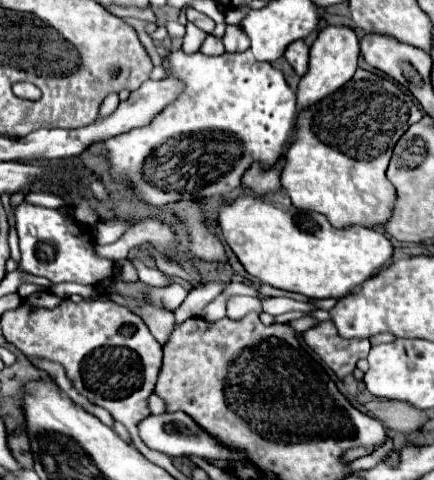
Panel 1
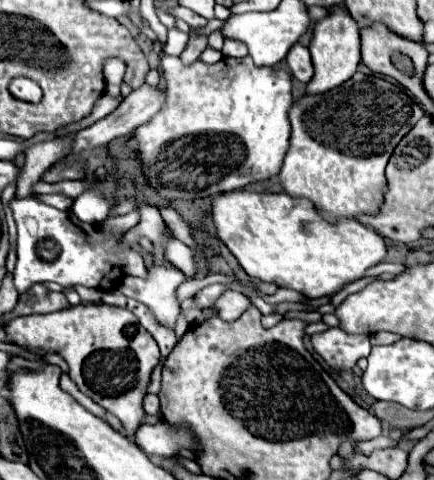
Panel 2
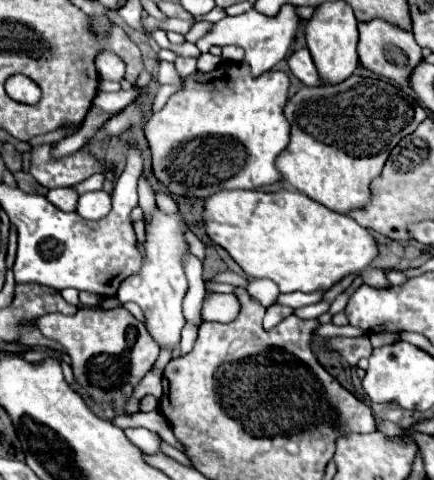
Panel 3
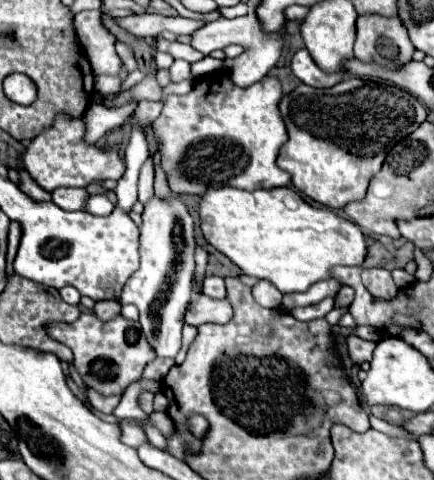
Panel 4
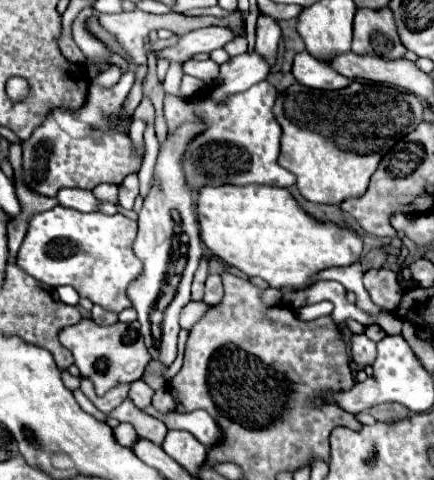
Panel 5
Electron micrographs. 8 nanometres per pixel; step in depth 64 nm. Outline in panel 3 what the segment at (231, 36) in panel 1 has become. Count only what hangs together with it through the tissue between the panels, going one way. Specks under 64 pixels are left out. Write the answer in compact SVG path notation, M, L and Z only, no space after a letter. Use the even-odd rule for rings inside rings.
M224 46L222 48L222 58L230 62L242 62L244 60L244 50L240 46Z

